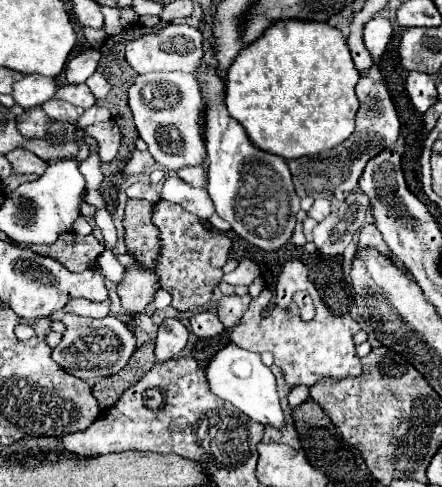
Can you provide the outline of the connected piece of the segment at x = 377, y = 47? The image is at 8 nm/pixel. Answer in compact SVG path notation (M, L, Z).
M376 16L376 18L368 20L364 24L364 44L366 44L368 52L374 58L380 58L384 54L388 42L392 40L392 34L394 34L394 26L388 18Z

